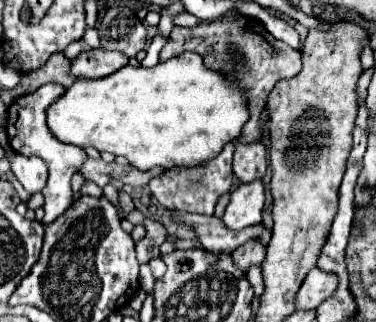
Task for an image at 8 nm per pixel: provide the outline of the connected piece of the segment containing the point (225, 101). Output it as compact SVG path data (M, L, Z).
M184 51L152 69L126 65L104 79L78 79L48 109L48 127L56 139L78 147L96 147L98 151L124 155L130 165L140 171L154 167L176 169L202 165L204 161L216 157L226 143L234 143L240 137L246 121L248 101L240 85L236 85L236 81L228 81L224 73L216 73L202 65L202 57L194 51Z

